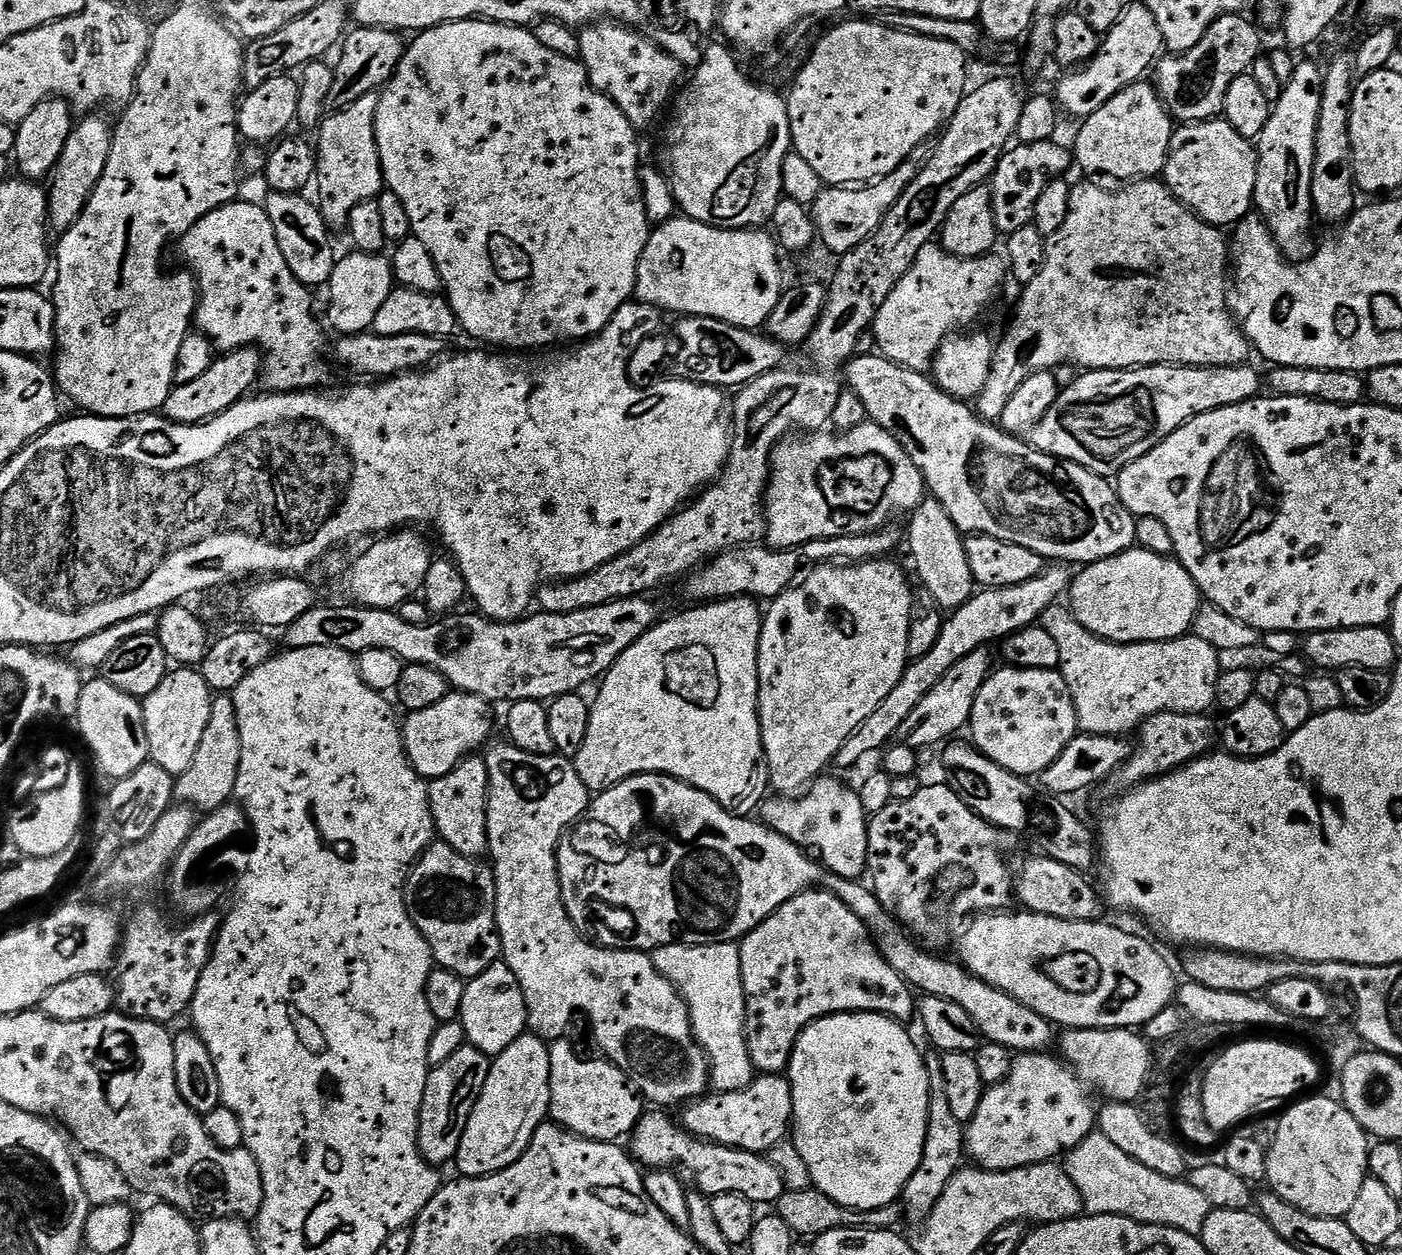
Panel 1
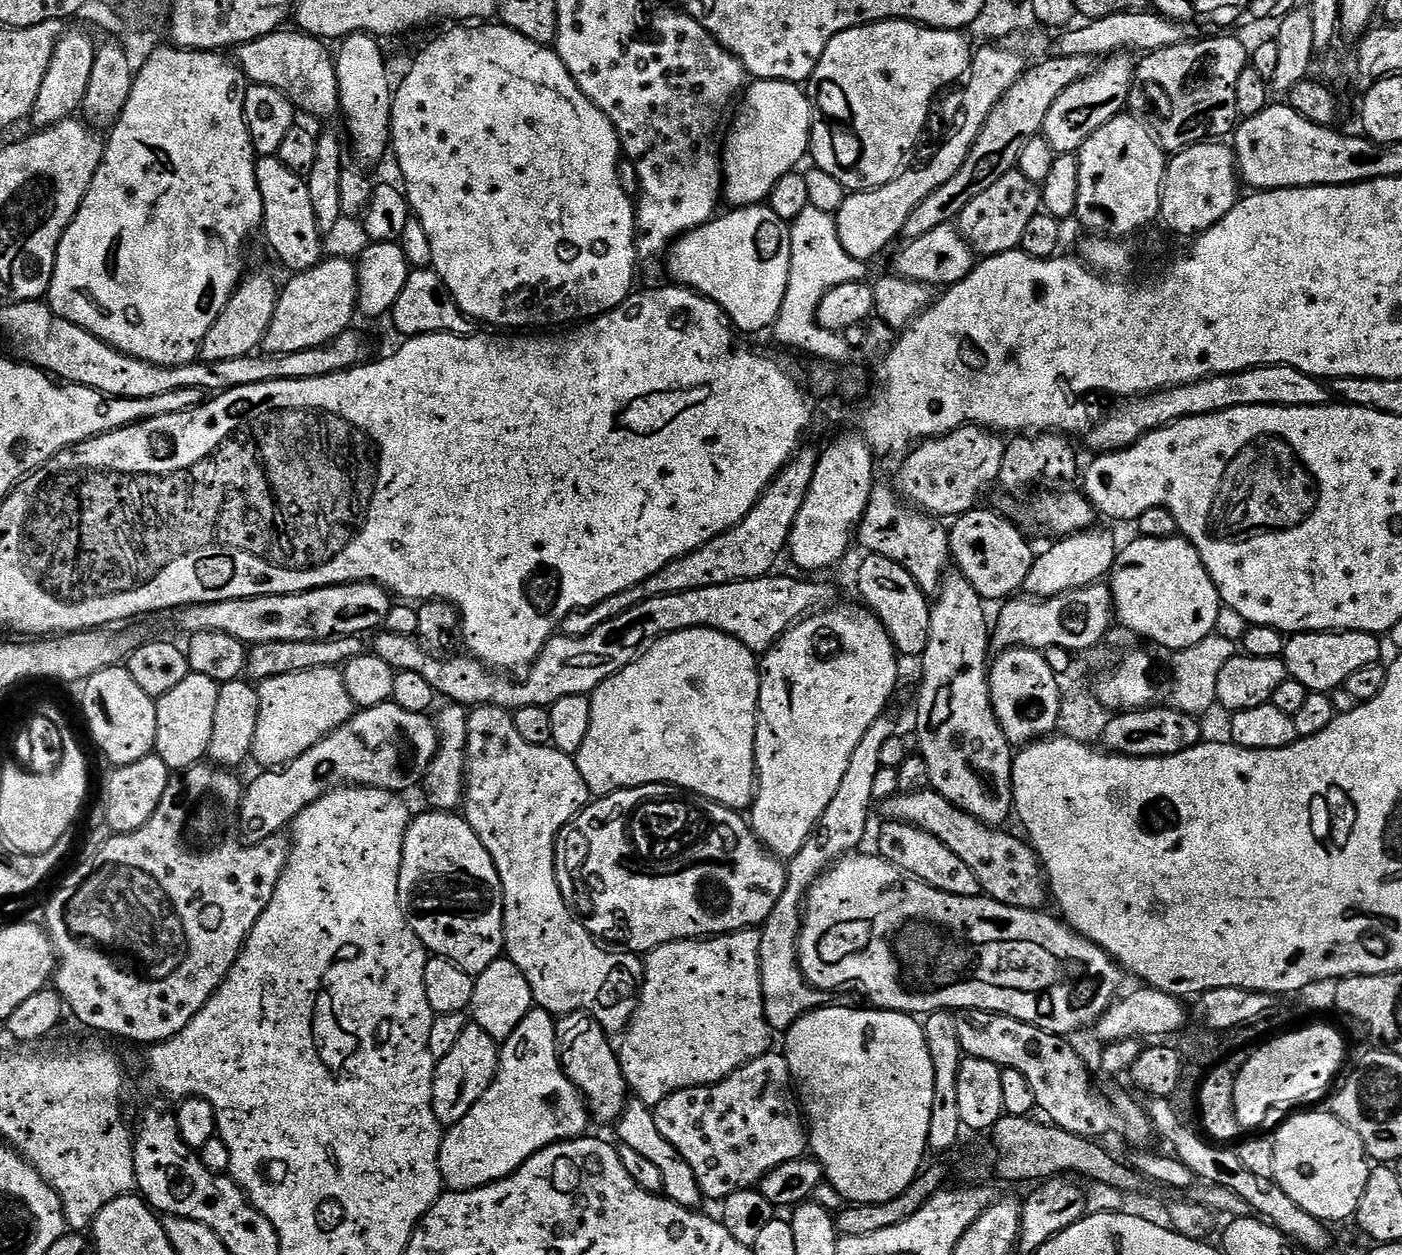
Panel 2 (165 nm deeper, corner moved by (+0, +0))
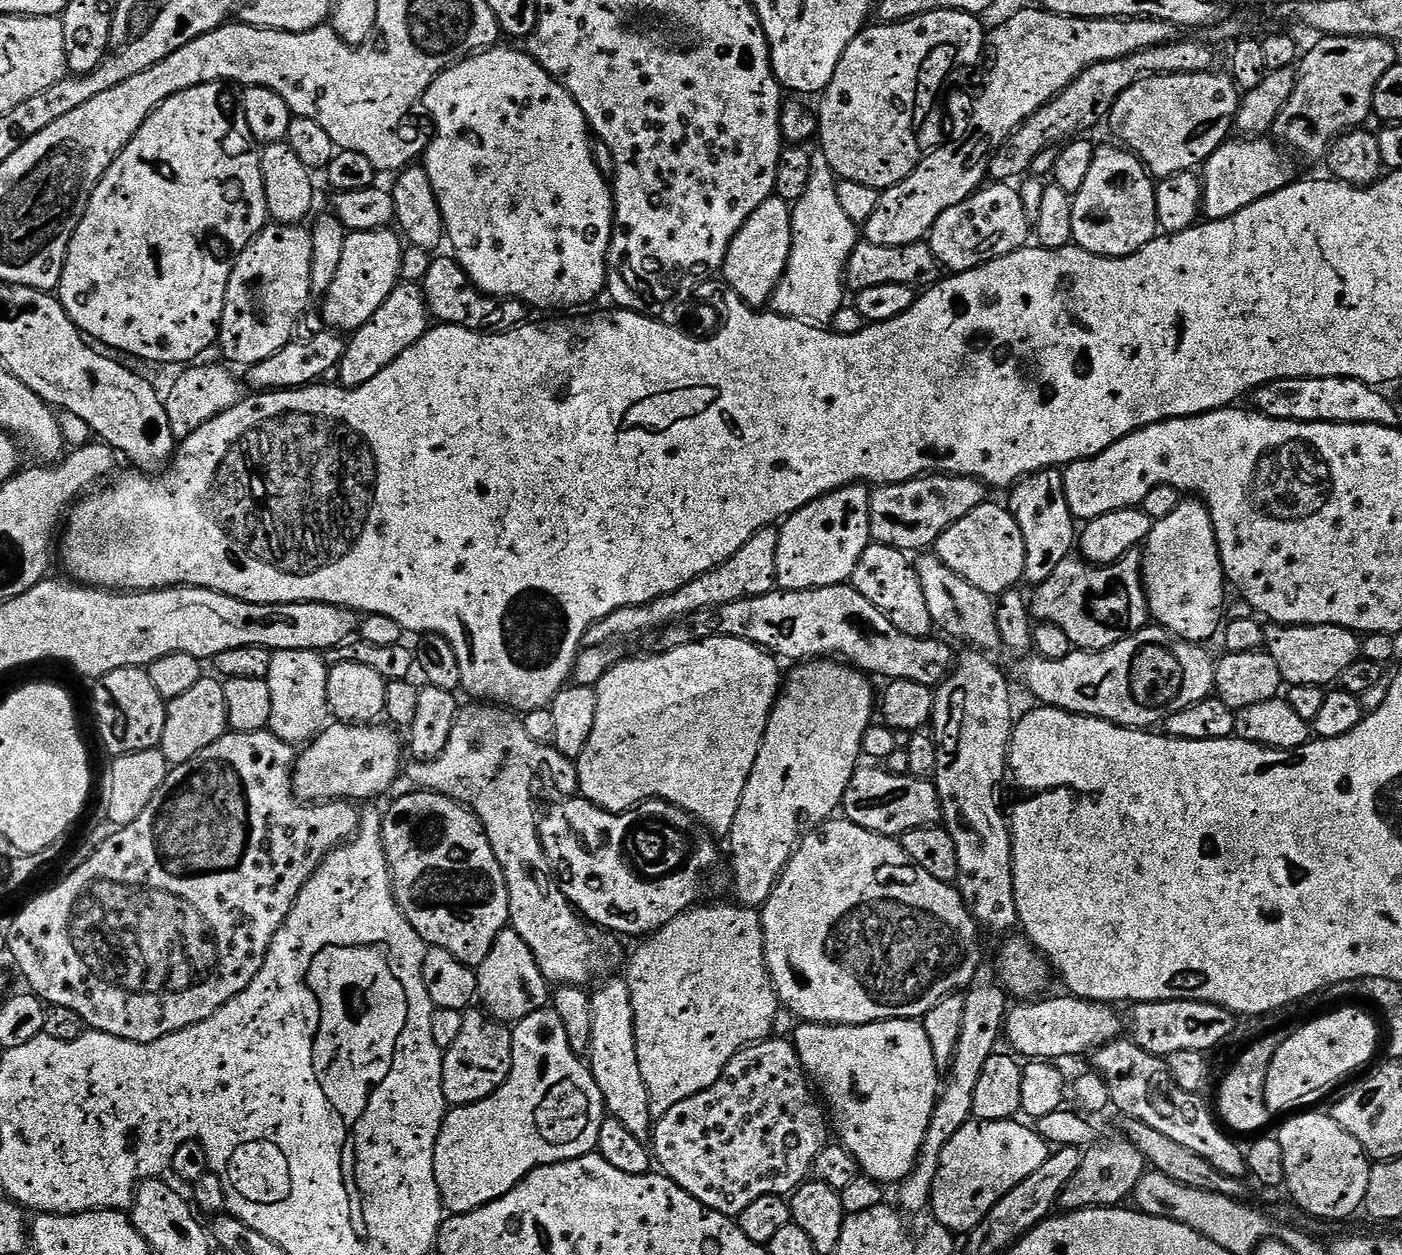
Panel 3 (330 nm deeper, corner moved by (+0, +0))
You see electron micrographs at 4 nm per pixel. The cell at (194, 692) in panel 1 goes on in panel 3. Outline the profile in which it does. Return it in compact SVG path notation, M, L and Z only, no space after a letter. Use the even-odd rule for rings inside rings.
M205 678L194 682L193 688L186 690L186 694L178 694L178 698L167 701L166 726L162 730L158 747L169 765L190 762L229 731L224 686L219 679L216 680Z

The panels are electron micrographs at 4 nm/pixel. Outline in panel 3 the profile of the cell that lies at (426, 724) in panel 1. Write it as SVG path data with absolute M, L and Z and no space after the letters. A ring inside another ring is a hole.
M376 722L329 723L297 755L296 767L292 770L292 790L297 797L305 802L330 800L361 802L360 800L372 800L375 796L390 791L392 783L402 776L406 748L399 731L391 727L379 728L380 726ZM400 763L402 763L401 768Z

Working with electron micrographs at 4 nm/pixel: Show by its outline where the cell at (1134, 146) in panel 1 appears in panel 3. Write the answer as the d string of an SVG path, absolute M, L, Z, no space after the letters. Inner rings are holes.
M1097 147L1082 189L1073 195L1073 243L1102 257L1126 257L1140 252L1159 233L1155 181L1137 156L1123 147Z

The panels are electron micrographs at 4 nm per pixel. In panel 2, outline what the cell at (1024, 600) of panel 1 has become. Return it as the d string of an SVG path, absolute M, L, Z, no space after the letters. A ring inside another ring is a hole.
M1101 526L1087 528L1084 532L1075 532L1073 536L1057 539L1044 553L1037 555L1032 561L1030 574L1026 574L1023 591L1029 597L1045 600L1058 594L1066 594L1075 588L1085 588L1091 584L1099 584L1111 573L1116 564L1118 543L1112 532Z

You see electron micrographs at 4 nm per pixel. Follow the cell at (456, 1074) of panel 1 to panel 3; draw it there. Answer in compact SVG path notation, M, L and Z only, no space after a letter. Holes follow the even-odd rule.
M483 1010L465 1011L462 1031L458 1033L454 1046L444 1052L442 1086L445 1101L452 1106L473 1104L494 1094L494 1090L498 1090L502 1082L506 1082L511 1065L512 1028L501 1021L493 1020Z

